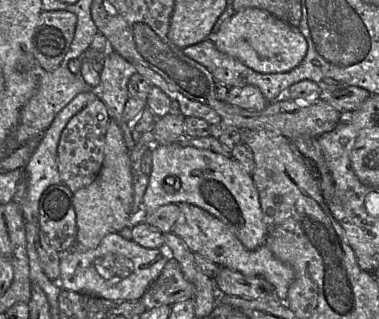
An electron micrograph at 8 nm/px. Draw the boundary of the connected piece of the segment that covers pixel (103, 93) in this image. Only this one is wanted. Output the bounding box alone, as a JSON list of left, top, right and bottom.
[92,50,136,151]

